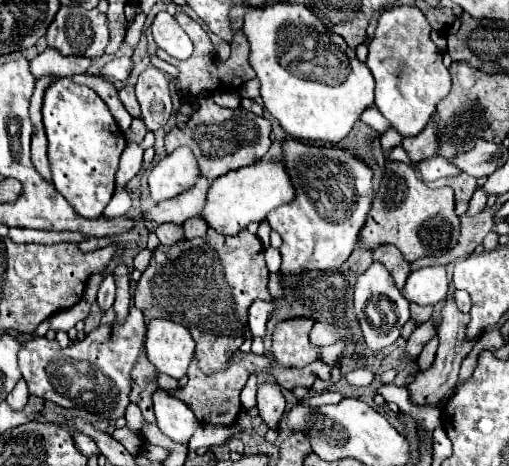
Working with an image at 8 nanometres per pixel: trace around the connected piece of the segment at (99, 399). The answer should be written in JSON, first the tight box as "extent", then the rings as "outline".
{"extent":[18,307,144,421],"outline":[[[130,307],[122,323],[100,325],[92,329],[84,341],[70,347],[60,347],[56,341],[34,335],[18,351],[18,367],[32,395],[40,395],[64,409],[86,409],[102,419],[118,421],[130,403],[130,371],[144,345],[144,333],[142,311]]]}

